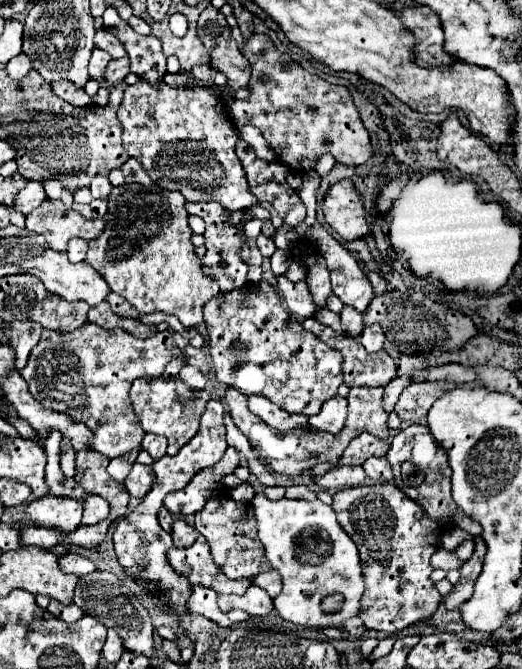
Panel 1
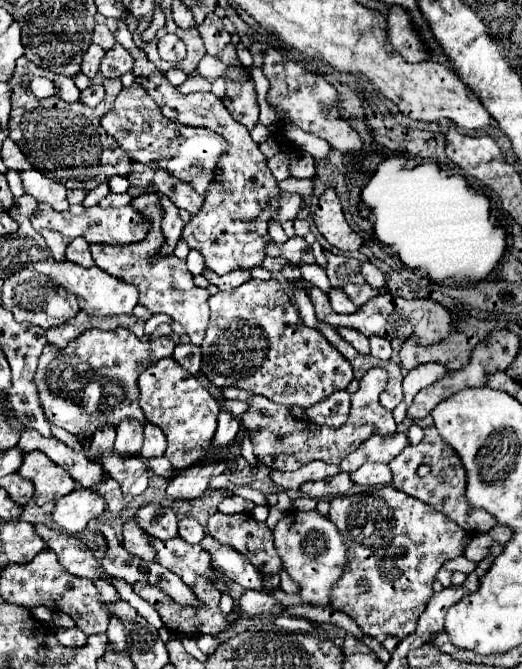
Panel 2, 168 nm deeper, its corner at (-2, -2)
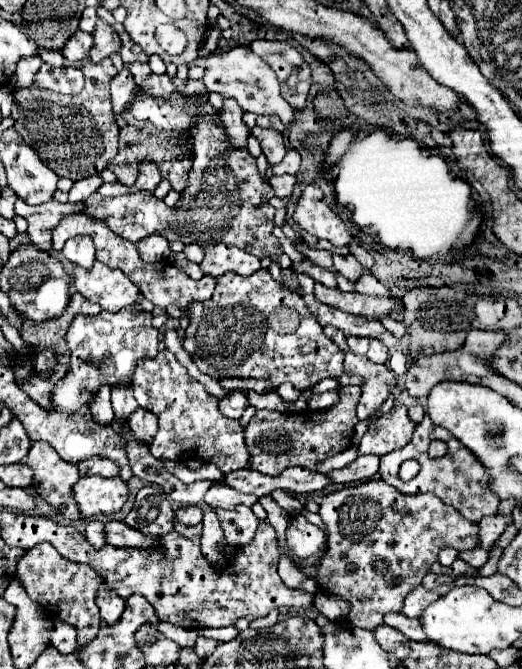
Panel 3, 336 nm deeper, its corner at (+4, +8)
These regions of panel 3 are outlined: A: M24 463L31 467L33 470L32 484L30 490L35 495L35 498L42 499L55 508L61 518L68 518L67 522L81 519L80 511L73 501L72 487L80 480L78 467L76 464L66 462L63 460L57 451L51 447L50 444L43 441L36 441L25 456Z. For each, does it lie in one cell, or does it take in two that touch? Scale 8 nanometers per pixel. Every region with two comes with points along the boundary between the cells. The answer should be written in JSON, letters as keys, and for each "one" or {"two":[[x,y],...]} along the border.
{"A":"one"}

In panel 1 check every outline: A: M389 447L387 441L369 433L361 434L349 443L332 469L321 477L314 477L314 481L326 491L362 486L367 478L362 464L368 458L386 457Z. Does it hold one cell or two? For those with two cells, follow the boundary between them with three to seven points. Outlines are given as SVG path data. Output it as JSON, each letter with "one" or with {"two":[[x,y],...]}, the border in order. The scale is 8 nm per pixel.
{"A":{"two":[[334,465],[349,464],[361,466]]}}

